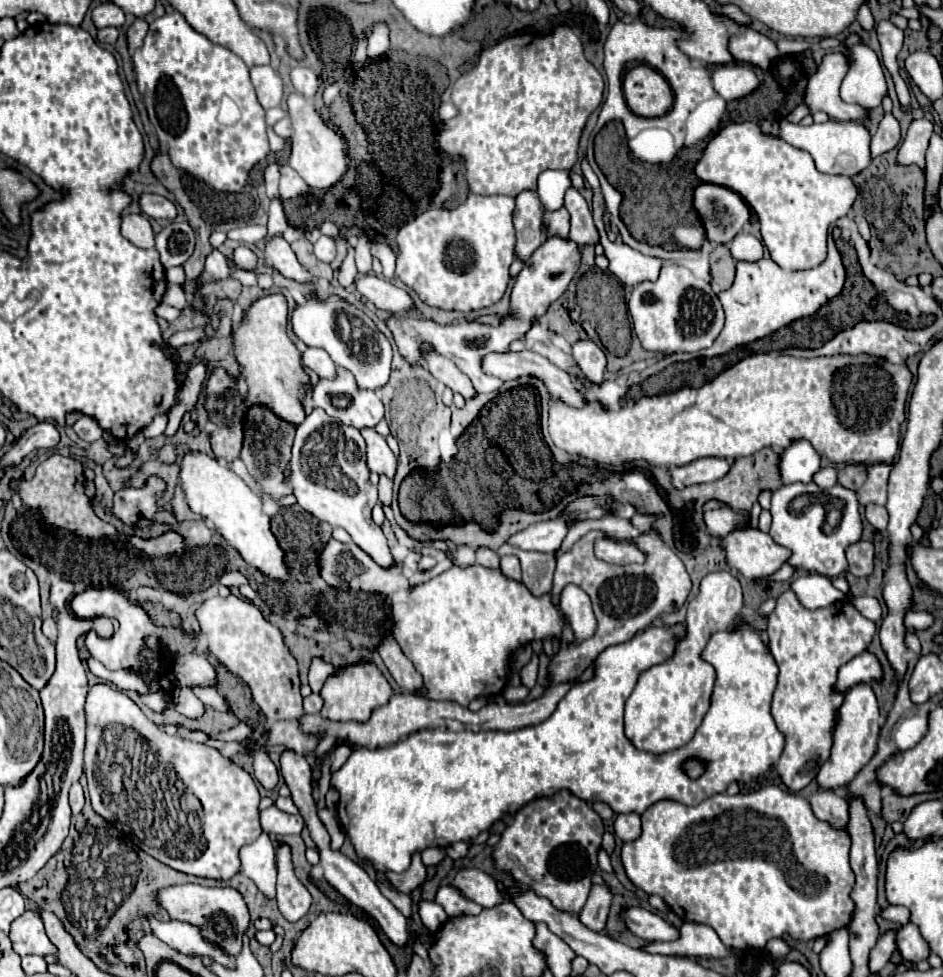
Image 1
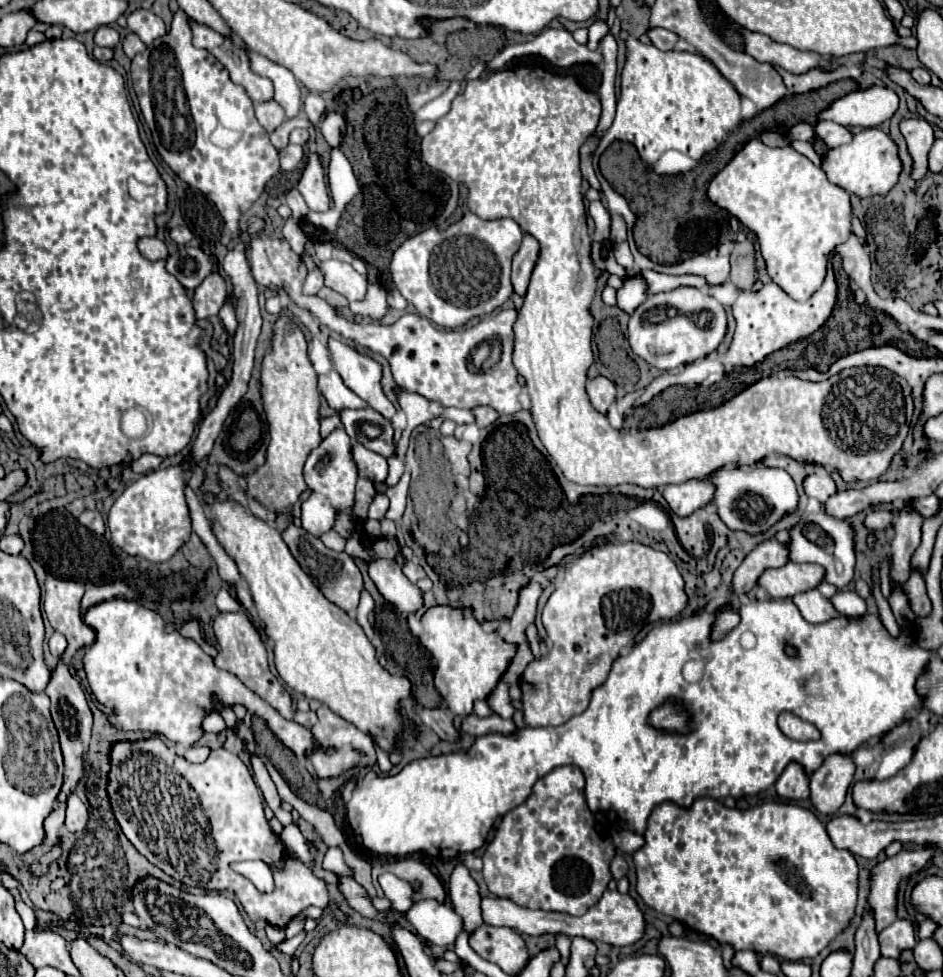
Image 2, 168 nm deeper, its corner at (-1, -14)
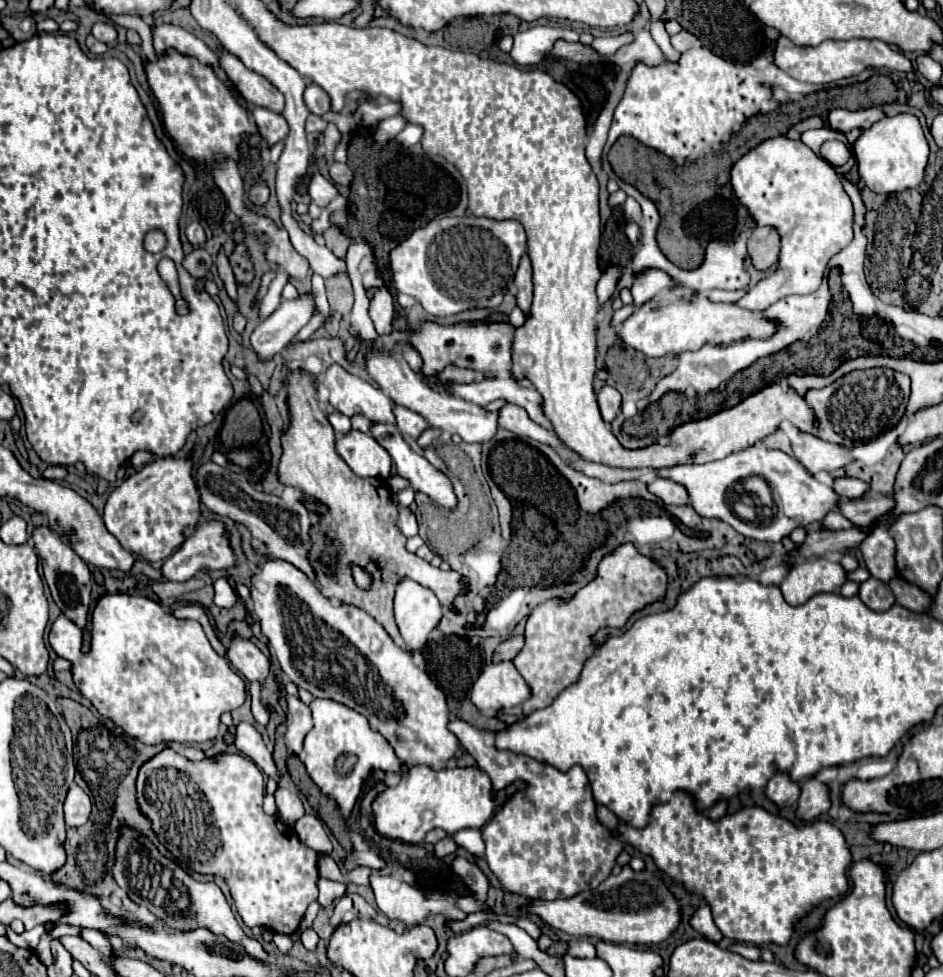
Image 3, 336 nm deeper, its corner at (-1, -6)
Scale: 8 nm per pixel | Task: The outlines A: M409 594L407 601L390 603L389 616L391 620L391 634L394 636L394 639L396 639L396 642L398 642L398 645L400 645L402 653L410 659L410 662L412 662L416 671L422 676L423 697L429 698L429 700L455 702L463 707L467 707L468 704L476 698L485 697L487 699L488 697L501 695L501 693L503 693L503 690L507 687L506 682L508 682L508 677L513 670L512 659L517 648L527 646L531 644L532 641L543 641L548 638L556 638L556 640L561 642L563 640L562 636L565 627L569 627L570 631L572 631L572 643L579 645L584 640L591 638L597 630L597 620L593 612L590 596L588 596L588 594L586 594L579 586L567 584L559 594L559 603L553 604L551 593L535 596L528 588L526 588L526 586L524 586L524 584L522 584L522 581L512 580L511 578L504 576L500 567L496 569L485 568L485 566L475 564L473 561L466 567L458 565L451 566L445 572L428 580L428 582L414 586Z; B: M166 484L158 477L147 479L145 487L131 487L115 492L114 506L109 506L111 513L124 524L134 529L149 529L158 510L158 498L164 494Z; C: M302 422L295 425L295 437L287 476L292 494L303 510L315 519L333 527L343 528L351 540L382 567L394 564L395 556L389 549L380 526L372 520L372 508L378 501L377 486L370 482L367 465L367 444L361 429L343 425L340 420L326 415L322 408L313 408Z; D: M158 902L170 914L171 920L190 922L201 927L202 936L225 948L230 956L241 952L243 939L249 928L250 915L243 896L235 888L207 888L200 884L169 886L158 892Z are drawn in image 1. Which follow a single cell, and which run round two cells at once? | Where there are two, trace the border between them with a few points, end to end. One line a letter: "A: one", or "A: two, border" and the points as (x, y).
A: one
B: one
C: one
D: one

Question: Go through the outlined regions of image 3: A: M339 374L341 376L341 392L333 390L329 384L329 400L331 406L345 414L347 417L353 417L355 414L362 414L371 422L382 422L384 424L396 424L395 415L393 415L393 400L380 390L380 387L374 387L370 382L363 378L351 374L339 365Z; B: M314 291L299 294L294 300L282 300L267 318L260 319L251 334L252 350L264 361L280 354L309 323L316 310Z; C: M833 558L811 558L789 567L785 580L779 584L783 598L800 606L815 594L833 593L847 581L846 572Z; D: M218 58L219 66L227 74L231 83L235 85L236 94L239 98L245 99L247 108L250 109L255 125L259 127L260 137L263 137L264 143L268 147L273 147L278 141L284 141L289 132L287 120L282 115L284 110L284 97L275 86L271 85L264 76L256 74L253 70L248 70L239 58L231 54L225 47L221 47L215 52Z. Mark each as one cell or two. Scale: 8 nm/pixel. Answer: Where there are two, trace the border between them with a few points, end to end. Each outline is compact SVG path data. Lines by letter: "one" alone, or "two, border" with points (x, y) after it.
A: one
B: one
C: one
D: two, border (249, 108), (261, 105), (281, 113)

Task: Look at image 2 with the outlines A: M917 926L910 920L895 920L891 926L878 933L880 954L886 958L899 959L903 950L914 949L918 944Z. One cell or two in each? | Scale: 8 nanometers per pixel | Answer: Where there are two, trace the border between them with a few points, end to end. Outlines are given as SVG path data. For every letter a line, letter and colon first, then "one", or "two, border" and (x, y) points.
A: one

